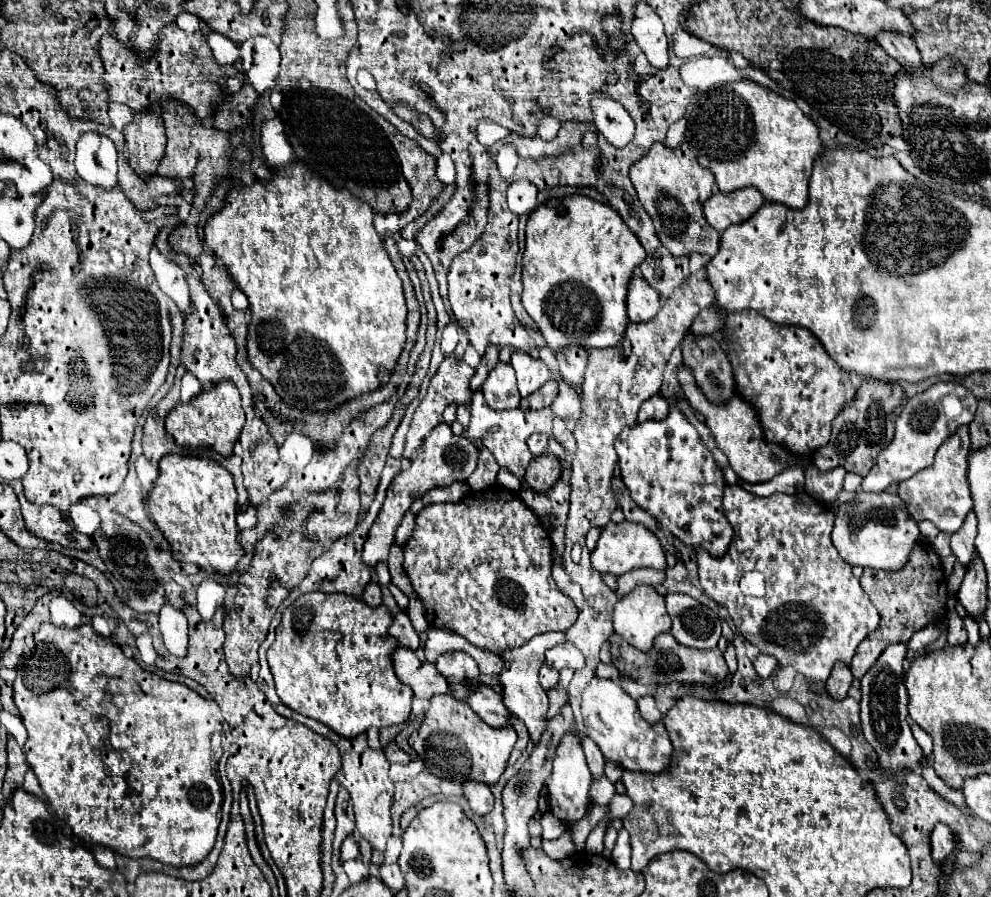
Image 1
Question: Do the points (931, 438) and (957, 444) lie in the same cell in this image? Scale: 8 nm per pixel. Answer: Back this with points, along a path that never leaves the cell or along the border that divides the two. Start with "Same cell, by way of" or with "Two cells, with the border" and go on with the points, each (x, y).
Two cells, with the border (935, 459), (940, 445), (943, 445), (944, 441), (947, 441), (948, 437), (951, 437), (956, 432), (956, 429), (965, 426)

